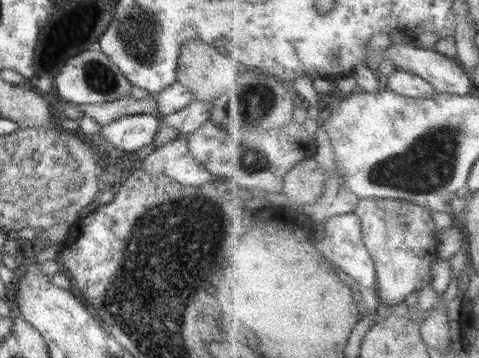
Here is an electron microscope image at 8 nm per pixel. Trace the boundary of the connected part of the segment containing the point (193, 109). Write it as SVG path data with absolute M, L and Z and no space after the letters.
M193 100L174 114L160 116L161 123L164 126L179 130L180 135L185 137L210 121L209 116L212 105L212 101Z

